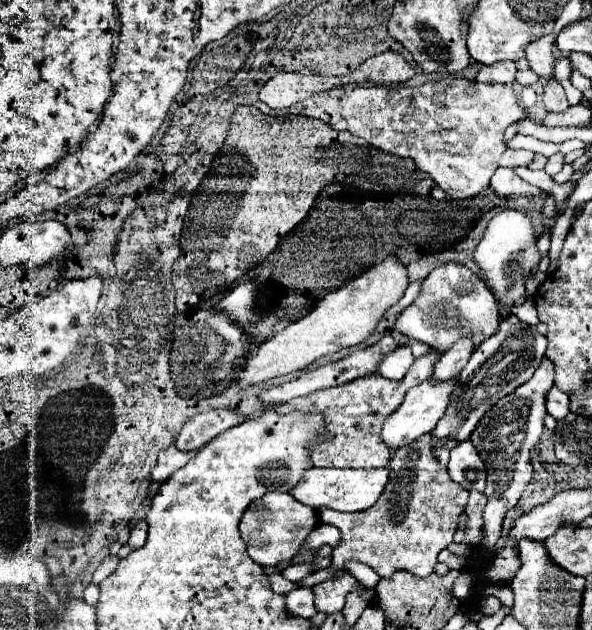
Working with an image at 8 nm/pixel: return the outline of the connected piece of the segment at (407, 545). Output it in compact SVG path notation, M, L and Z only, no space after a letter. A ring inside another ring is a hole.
M427 432L415 442L397 448L389 462L389 482L381 498L363 512L337 512L335 516L335 526L341 530L341 542L337 544L337 556L341 562L333 562L327 570L313 572L313 576L299 580L297 586L317 586L331 578L335 570L343 568L347 560L371 566L381 578L389 578L397 570L407 570L427 578L437 564L437 554L453 542L459 528L459 516L469 496L467 490L451 482L447 472L449 452L457 444L459 440L435 438Z

